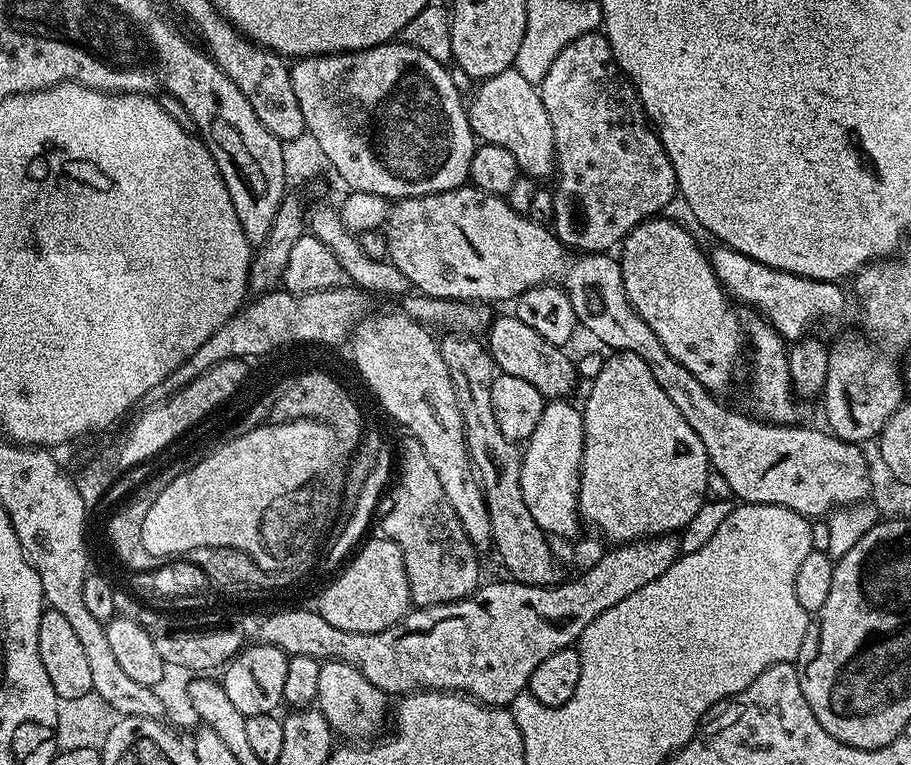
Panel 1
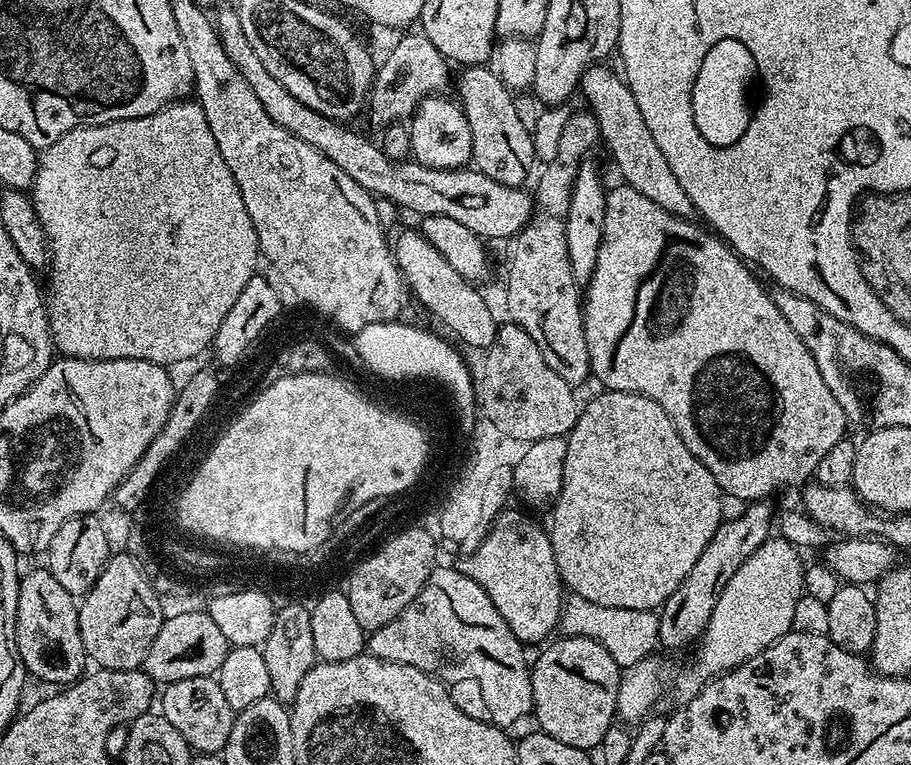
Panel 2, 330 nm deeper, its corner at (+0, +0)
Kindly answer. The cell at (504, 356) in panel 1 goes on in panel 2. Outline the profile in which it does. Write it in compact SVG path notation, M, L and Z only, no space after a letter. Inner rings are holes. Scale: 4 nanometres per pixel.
M418 230L404 232L394 240L394 255L400 274L404 277L407 291L416 295L416 300L436 320L441 320L458 339L472 348L487 350L494 342L498 319L490 305L484 301L475 283L469 282L430 246L430 242Z

